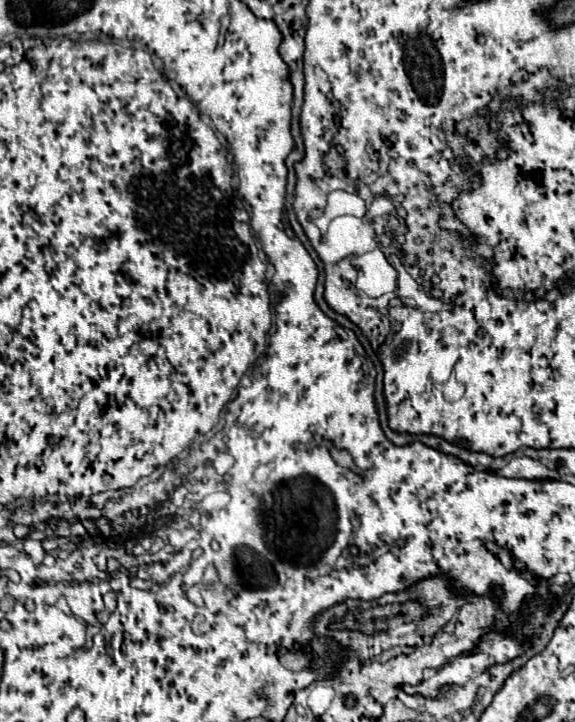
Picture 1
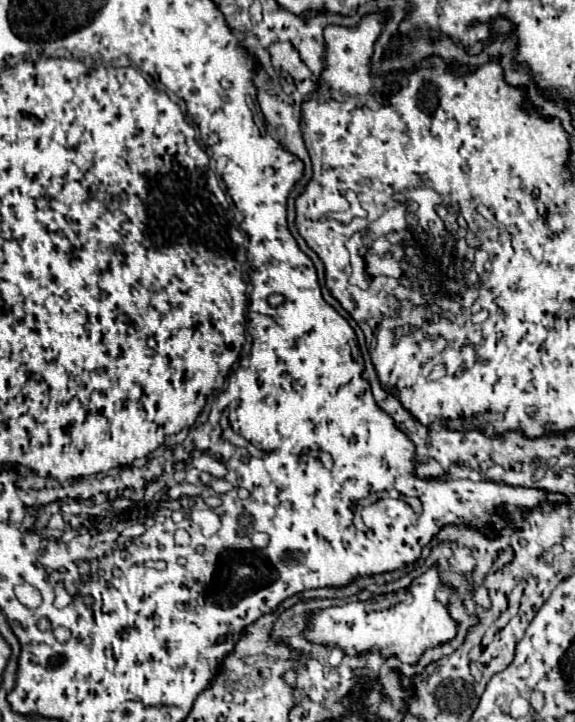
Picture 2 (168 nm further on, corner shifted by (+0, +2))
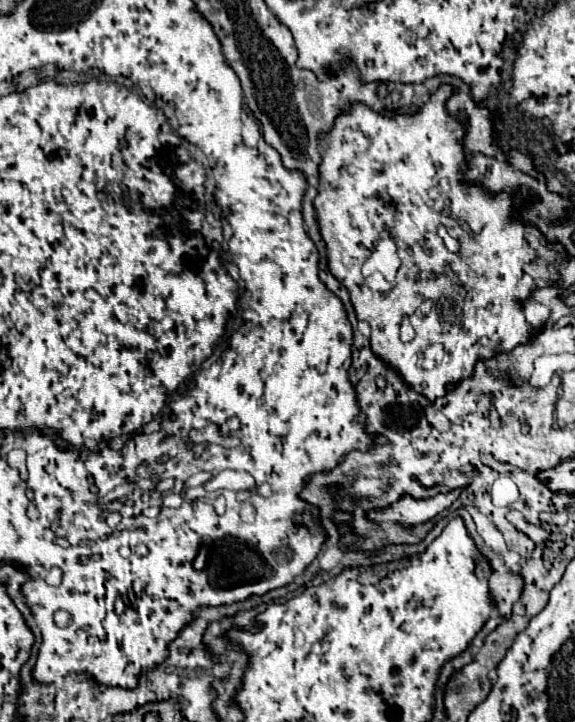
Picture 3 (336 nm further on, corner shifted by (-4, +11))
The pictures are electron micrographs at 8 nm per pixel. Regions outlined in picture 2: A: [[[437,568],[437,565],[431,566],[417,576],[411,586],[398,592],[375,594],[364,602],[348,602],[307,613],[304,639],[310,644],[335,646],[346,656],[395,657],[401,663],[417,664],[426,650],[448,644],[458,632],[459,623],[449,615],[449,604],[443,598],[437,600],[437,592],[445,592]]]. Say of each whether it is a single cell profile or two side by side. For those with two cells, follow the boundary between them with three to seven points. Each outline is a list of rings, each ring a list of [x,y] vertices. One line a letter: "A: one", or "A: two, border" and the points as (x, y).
A: one

